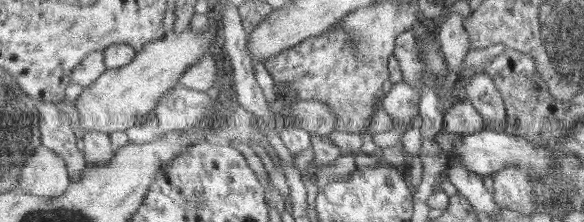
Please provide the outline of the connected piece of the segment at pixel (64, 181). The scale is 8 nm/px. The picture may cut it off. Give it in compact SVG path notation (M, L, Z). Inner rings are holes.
M41 145L24 166L19 185L24 193L54 198L67 193L72 182L64 158L51 148Z

